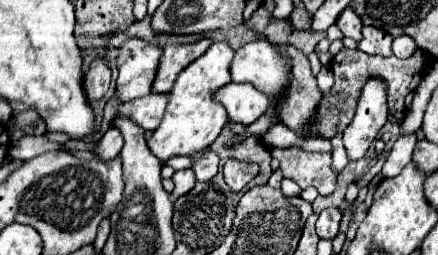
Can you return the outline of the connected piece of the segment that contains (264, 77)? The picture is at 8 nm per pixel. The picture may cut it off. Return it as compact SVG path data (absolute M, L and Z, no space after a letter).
M258 40L258 42L250 42L250 44L244 44L242 48L236 50L234 54L234 60L230 64L230 72L232 72L232 80L244 80L244 82L250 82L252 86L256 86L260 92L264 92L270 100L270 106L268 110L254 122L248 126L248 130L244 134L236 135L234 140L228 142L231 146L234 142L242 142L246 139L246 136L260 136L266 126L278 122L278 104L286 98L286 92L288 92L288 86L290 86L290 80L292 80L292 62L290 62L290 56L282 54L280 52L280 46L270 42L270 40Z

